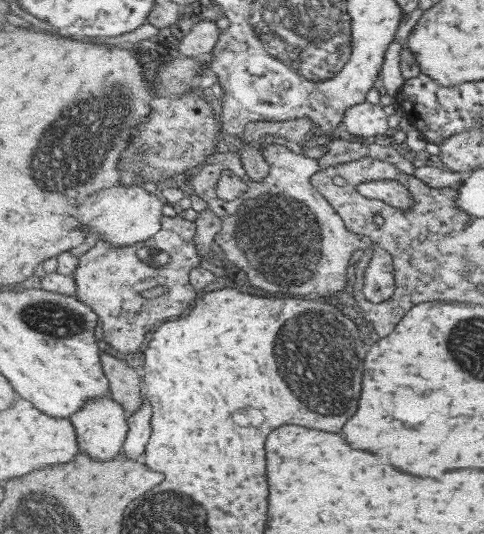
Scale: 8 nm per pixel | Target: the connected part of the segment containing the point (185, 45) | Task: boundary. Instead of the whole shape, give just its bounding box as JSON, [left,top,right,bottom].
[179,21,221,58]

